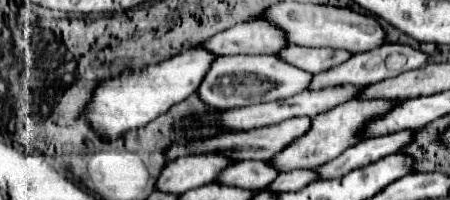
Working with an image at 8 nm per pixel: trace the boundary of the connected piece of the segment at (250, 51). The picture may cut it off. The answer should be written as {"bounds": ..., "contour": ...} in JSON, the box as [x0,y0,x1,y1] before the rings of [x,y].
{"bounds":[203,19,289,55],"contour":[[[269,19],[247,21],[233,25],[227,31],[217,33],[215,37],[203,43],[205,49],[211,49],[219,55],[261,55],[261,53],[279,53],[289,47],[287,33]]]}

